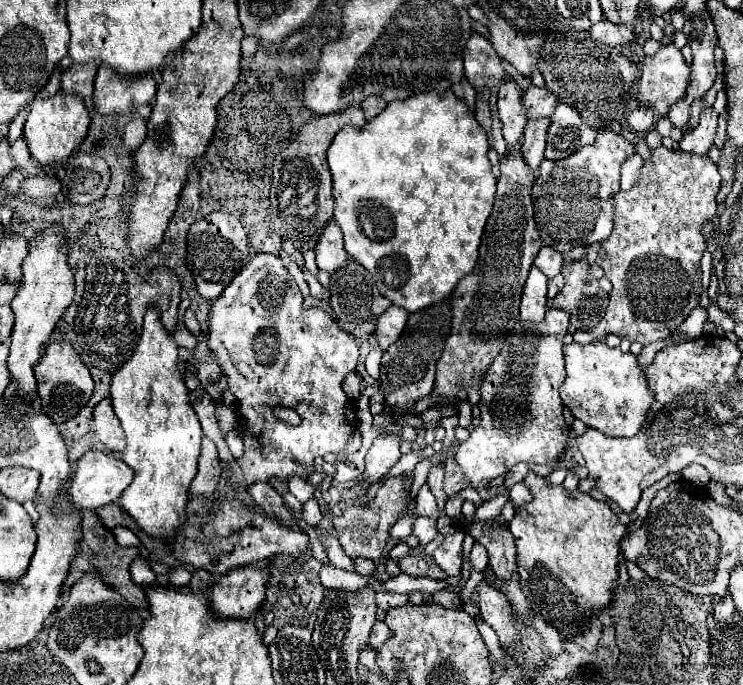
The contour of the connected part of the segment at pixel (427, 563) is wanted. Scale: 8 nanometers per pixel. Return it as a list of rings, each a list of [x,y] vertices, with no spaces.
[[[415,546],[411,548],[411,552],[417,552],[417,554],[409,554],[409,556],[403,556],[403,558],[397,558],[397,564],[399,564],[399,570],[403,574],[409,574],[409,576],[427,576],[431,578],[431,556],[425,554],[423,546]]]

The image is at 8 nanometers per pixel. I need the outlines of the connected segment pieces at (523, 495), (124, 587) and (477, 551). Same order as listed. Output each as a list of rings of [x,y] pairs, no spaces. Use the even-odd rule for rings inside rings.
[[[515,484],[513,488],[511,488],[511,492],[509,492],[509,498],[515,502],[515,506],[519,506],[519,504],[527,504],[529,500],[531,500],[531,492],[527,490],[527,488],[523,488],[525,484]]]
[[[85,510],[83,512],[83,520],[81,520],[81,530],[83,530],[83,540],[81,540],[81,550],[77,554],[77,558],[73,560],[71,564],[71,570],[69,570],[69,576],[63,584],[63,590],[61,590],[61,598],[67,600],[67,592],[71,590],[71,586],[85,574],[89,572],[95,572],[99,574],[115,592],[123,594],[125,600],[129,600],[129,604],[137,606],[137,608],[147,608],[147,598],[145,598],[145,592],[141,586],[133,584],[131,580],[131,574],[129,574],[129,560],[135,560],[139,556],[139,548],[121,548],[117,542],[115,542],[115,536],[109,528],[105,528],[99,520],[99,516],[93,512],[93,510]]]
[[[479,542],[473,544],[473,550],[471,550],[471,554],[469,554],[469,564],[471,564],[477,572],[483,572],[483,570],[487,568],[487,564],[489,564],[487,550],[485,550]]]

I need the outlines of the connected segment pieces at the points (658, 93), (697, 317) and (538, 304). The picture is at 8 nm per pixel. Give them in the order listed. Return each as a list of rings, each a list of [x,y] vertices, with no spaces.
[[[661,46],[653,56],[645,56],[639,80],[641,106],[649,106],[657,116],[667,116],[673,102],[677,102],[689,84],[689,66],[681,52],[673,46]]]
[[[697,306],[689,318],[675,330],[677,336],[687,336],[689,340],[695,340],[699,334],[703,334],[703,322],[707,320],[707,310],[703,306]]]
[[[531,266],[519,304],[521,320],[541,322],[545,316],[545,304],[547,304],[547,276],[543,276],[539,268]]]

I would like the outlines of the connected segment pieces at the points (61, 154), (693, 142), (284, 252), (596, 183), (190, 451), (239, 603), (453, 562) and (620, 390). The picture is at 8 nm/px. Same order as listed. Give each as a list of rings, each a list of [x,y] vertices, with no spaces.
[[[57,92],[55,96],[33,100],[29,108],[31,110],[25,122],[25,140],[29,144],[29,152],[39,160],[41,166],[51,168],[55,162],[65,160],[85,140],[91,118],[81,96]]]
[[[705,108],[701,112],[699,126],[693,132],[687,132],[683,136],[683,140],[679,142],[679,148],[683,152],[695,152],[695,154],[705,156],[709,152],[709,148],[713,146],[715,130],[717,130],[717,112],[715,112],[715,108]]]
[[[285,237],[285,240],[283,240],[282,243],[280,255],[278,256],[281,258],[281,262],[283,262],[283,264],[285,264],[285,267],[289,270],[291,276],[293,276],[293,279],[298,285],[301,294],[303,294],[305,290],[309,292],[309,284],[305,282],[305,274],[303,274],[303,268],[305,268],[305,266],[299,268],[299,266],[294,261],[294,256],[298,255],[298,253],[301,255],[299,250],[295,248],[291,239]]]
[[[605,128],[599,130],[595,144],[583,146],[573,156],[555,162],[543,160],[531,196],[535,222],[547,246],[563,254],[577,246],[591,246],[607,240],[613,230],[613,194],[619,192],[619,168],[633,152],[631,142]]]
[[[155,306],[147,308],[141,340],[133,356],[123,362],[111,376],[109,398],[115,416],[125,430],[127,448],[121,454],[135,470],[133,482],[119,498],[119,506],[137,522],[137,526],[159,538],[169,538],[185,522],[187,490],[197,474],[201,448],[201,424],[193,412],[189,390],[179,372],[177,342],[159,320]]]
[[[267,566],[233,568],[213,584],[211,608],[221,618],[249,618],[265,600],[267,580]]]
[[[465,534],[445,536],[443,544],[432,554],[436,564],[449,576],[458,576],[462,569],[462,546]]]
[[[573,342],[565,346],[565,370],[567,378],[561,386],[561,400],[575,418],[611,438],[631,438],[639,432],[651,406],[651,392],[643,370],[637,366],[637,356],[609,348],[605,342],[585,346]]]

